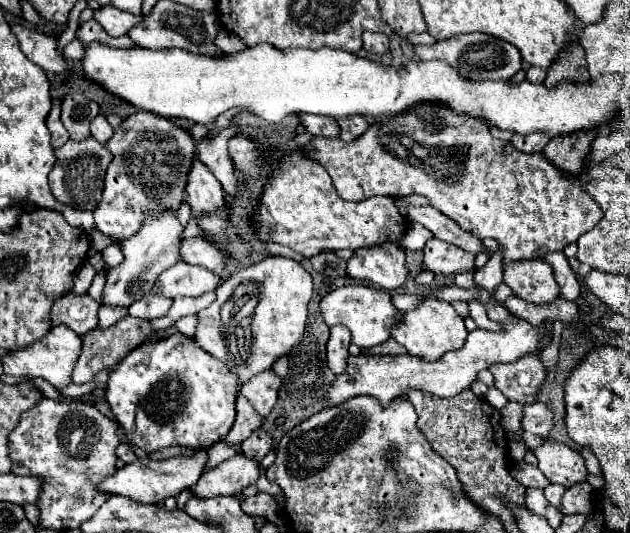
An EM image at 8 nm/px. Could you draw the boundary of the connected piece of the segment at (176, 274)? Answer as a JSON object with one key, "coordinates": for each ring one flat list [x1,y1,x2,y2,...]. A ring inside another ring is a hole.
{"coordinates":[[178,262,158,276,152,292,166,298,200,296,208,290,216,290,218,284,220,284,220,276,212,274,210,270,190,266,186,262]]}

